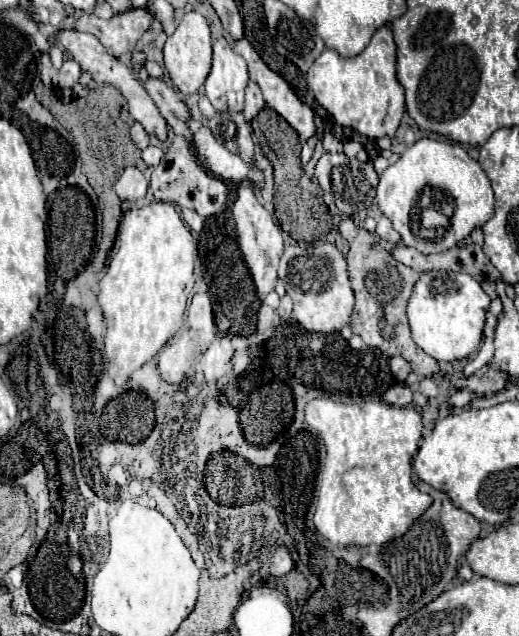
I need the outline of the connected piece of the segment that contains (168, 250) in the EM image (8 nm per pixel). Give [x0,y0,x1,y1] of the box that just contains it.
[99,203,197,385]

